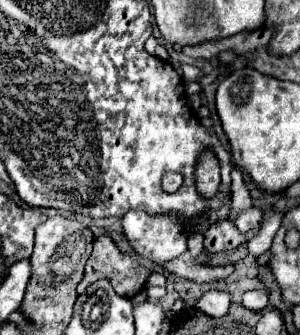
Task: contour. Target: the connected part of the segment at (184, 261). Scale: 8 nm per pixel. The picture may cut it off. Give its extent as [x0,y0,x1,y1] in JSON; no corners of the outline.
[162,233,234,284]

